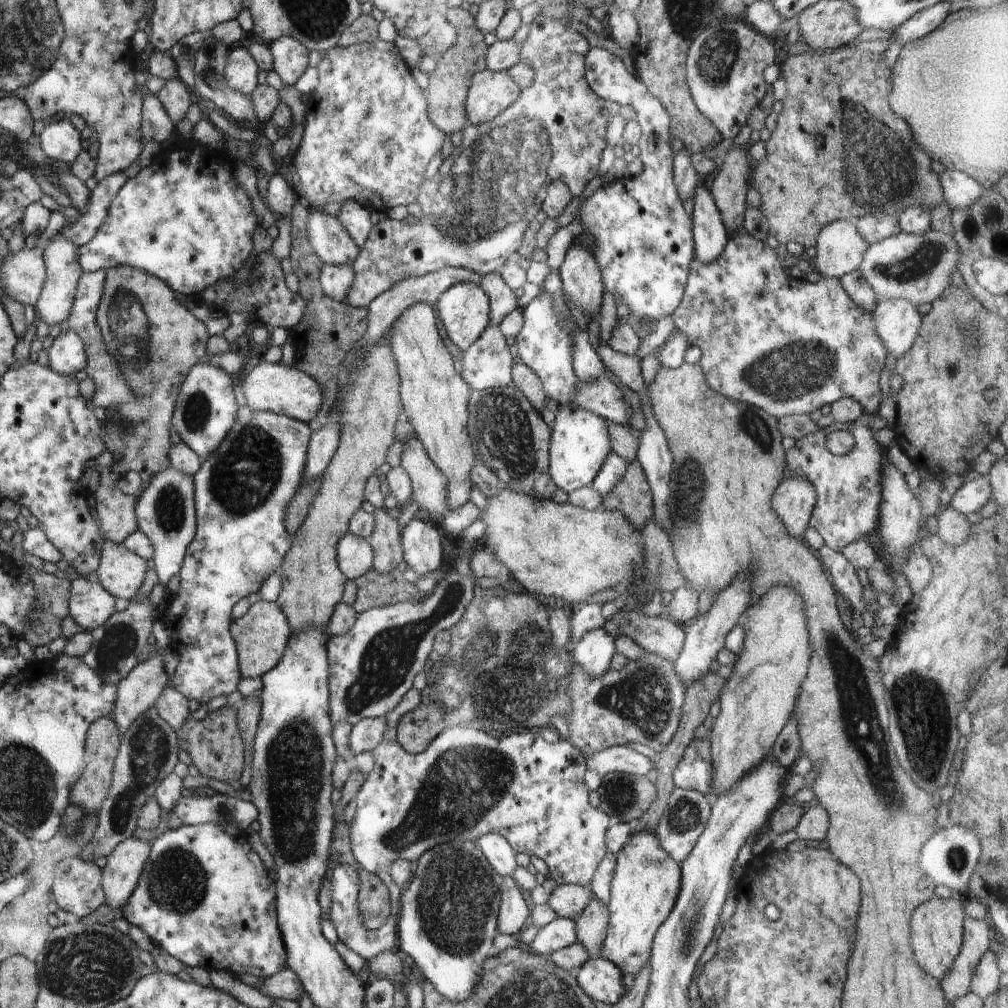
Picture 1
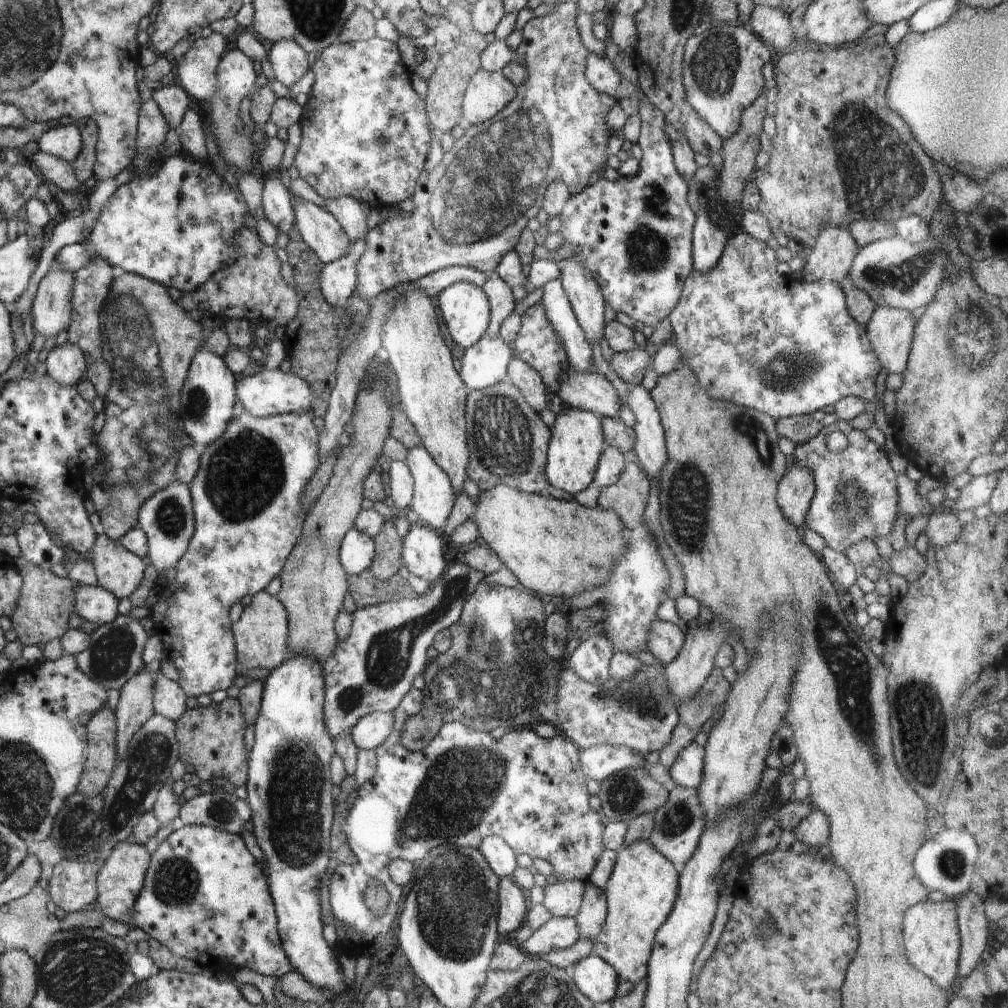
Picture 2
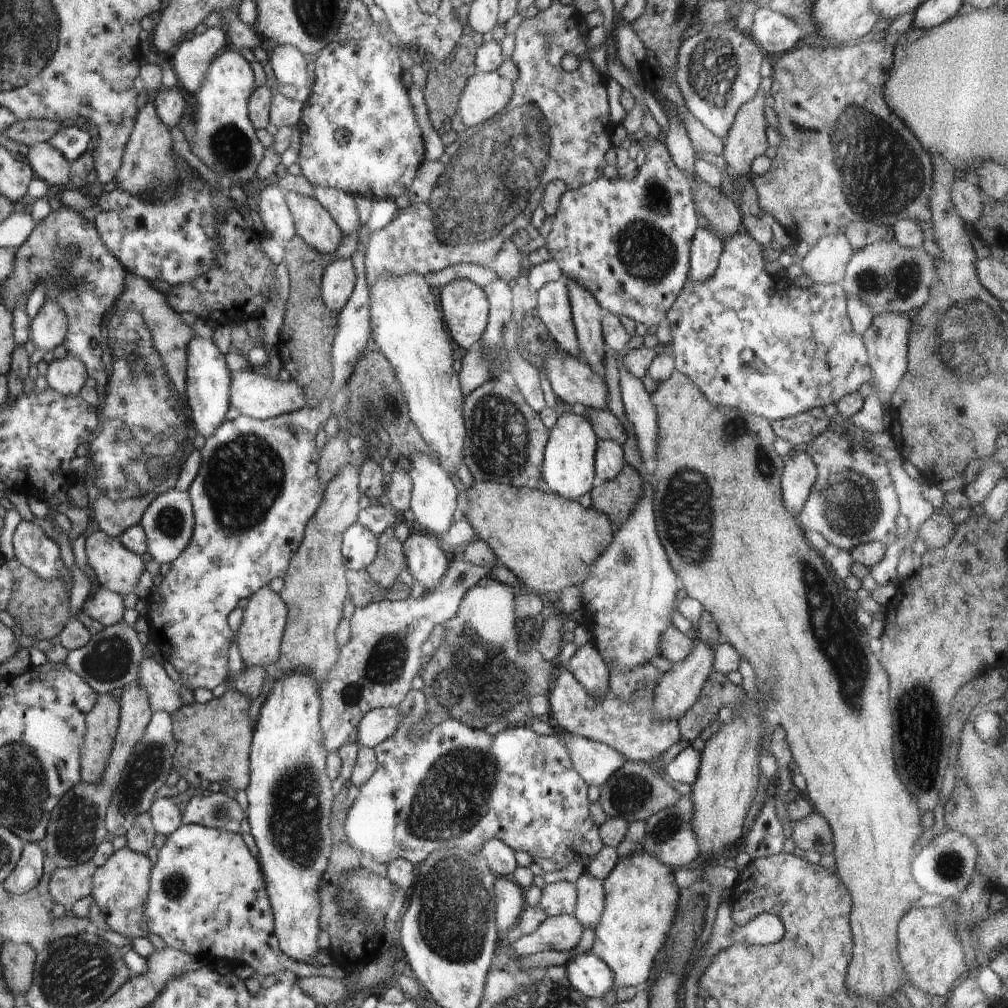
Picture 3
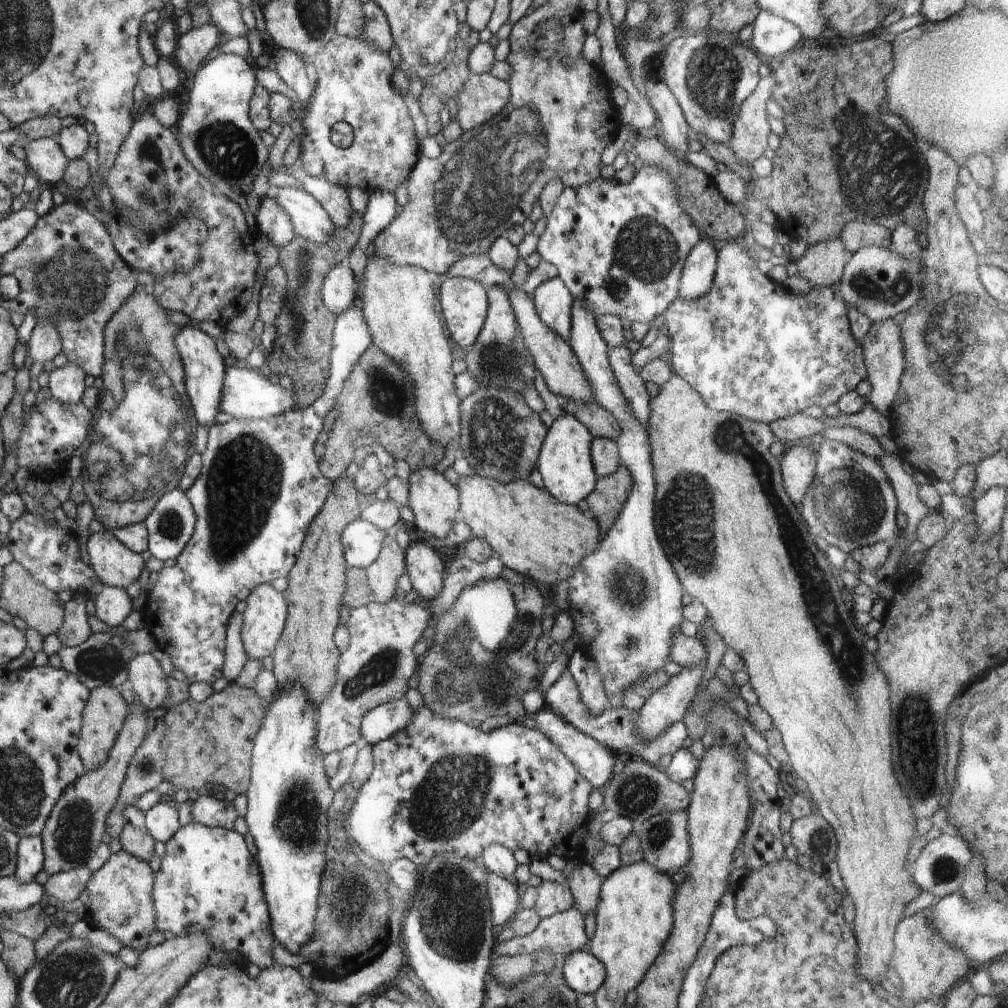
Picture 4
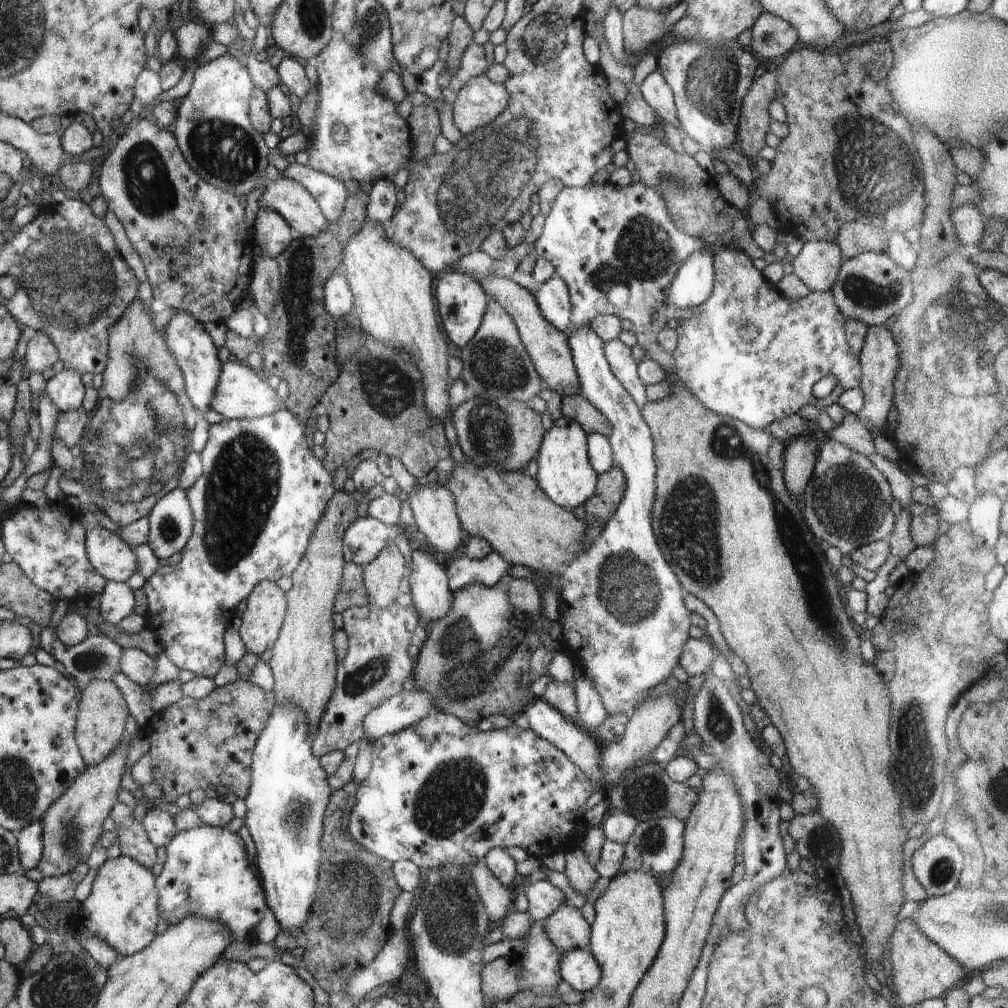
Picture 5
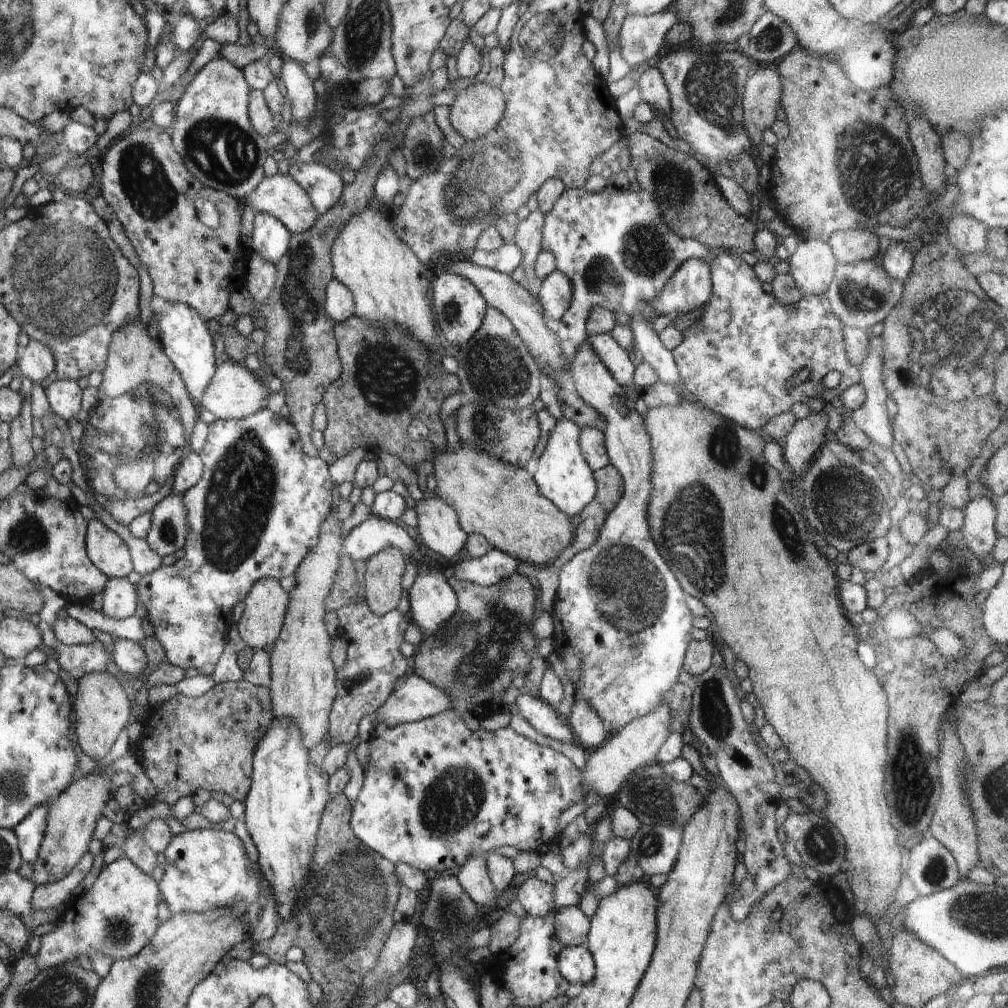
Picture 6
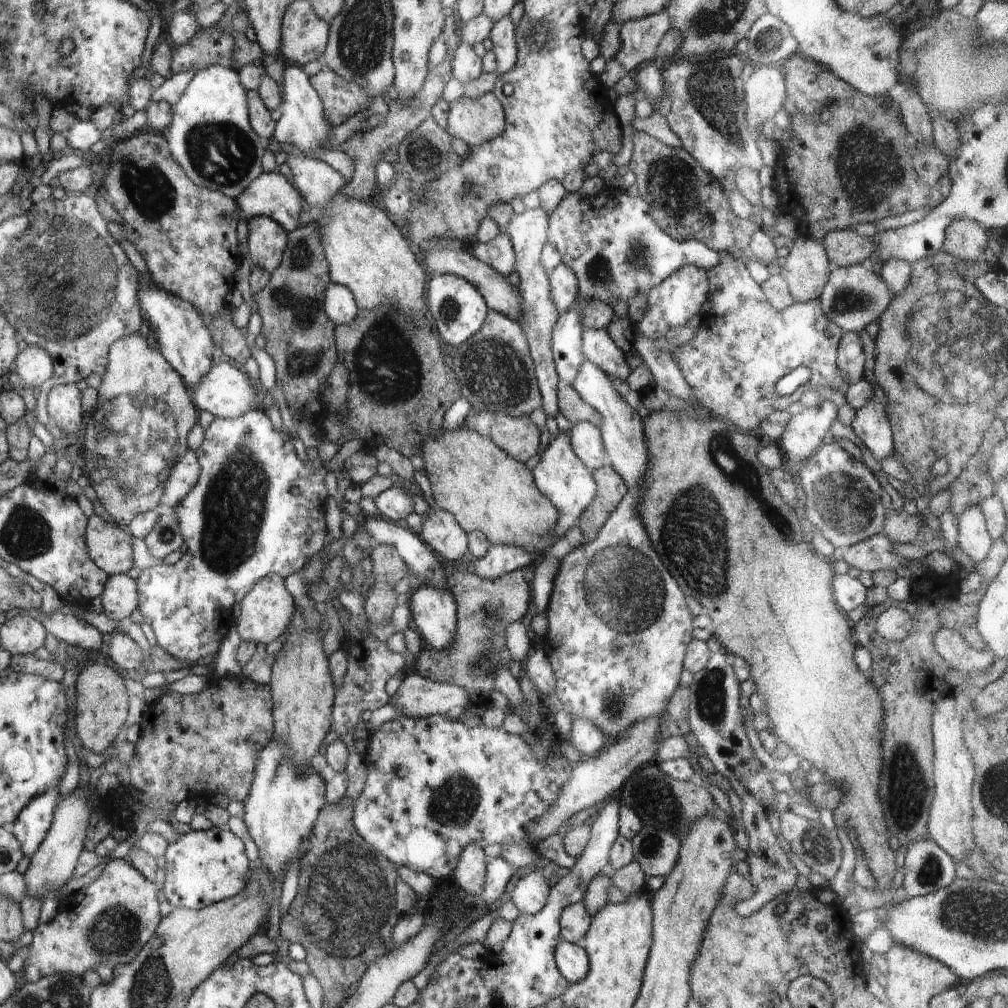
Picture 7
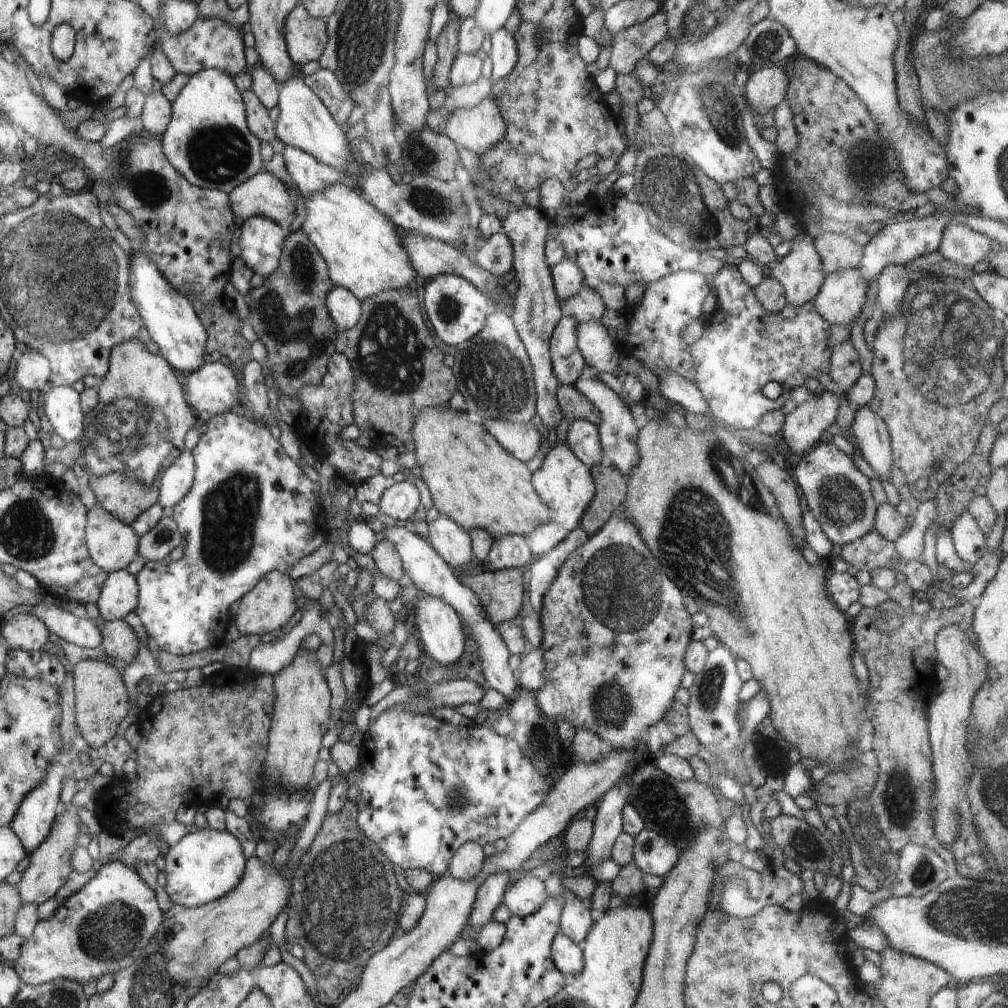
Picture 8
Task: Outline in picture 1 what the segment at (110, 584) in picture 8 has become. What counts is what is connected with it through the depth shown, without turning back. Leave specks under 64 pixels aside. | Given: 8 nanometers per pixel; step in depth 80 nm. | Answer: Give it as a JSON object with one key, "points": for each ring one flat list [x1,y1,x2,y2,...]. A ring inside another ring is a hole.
{"points":[[77,577,71,582,69,616,83,631,94,631,114,615,114,596,101,584]]}

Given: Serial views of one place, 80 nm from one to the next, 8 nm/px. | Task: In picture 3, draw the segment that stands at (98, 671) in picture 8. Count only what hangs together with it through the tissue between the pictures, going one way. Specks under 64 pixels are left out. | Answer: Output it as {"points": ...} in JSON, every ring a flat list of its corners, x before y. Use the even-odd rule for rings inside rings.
{"points":[[110,693,101,694,97,704,90,710,90,734,85,734,86,750,82,750,82,780,85,783,97,783,108,768,108,758,112,758,114,736,120,726,120,698,114,698]]}

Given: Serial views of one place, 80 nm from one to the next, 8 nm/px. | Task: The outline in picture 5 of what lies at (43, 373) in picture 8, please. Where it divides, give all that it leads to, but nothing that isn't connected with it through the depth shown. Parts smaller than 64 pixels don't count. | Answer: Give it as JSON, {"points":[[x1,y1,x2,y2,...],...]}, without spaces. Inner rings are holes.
{"points":[[42,331,31,333,26,354,23,358,30,372,43,372,59,360,59,352,52,339]]}

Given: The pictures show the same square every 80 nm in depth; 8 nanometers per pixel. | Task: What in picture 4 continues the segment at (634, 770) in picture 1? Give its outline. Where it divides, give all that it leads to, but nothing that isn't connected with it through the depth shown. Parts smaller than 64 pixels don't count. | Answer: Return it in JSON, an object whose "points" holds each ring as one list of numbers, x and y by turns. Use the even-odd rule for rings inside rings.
{"points":[[545,707,532,717,536,720,537,727,542,734,545,734,560,750,570,759,574,768,588,781,593,787,603,789,610,777,619,768,621,756,606,748,603,744,596,742,586,734,576,730,571,724,566,724,554,711]]}

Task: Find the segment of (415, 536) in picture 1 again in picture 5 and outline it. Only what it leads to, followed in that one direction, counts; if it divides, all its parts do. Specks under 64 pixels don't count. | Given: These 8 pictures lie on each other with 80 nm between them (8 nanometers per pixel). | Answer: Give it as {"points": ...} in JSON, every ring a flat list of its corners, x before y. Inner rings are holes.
{"points":[[416,549,411,555,411,569,409,570,411,586,412,609,416,610,421,620,435,621,443,617,452,604,453,594,449,589,447,571,434,559,428,551]]}

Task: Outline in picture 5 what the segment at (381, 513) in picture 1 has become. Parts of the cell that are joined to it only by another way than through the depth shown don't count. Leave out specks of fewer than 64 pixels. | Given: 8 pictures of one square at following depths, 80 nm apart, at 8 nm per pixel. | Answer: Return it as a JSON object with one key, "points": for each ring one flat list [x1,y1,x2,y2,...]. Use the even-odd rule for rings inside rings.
{"points":[[394,542,386,544,370,564,363,566,363,579,369,602,387,609,400,595,399,584,405,575,406,560]]}

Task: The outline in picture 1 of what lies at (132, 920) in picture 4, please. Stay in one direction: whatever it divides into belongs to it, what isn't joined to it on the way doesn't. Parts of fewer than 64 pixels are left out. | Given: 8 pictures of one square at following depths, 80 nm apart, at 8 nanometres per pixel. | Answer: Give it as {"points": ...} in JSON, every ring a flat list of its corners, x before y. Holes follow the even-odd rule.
{"points":[[126,838,107,857,108,863,100,870,104,905,112,909,124,908,138,886,142,870,150,855,150,844,145,840]]}

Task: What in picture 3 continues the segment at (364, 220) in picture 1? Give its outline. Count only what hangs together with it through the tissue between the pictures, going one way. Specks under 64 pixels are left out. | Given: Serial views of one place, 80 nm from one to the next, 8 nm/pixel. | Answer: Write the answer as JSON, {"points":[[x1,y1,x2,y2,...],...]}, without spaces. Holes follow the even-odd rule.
{"points":[[313,187,316,200,330,213,344,235,360,226,360,219,351,194,322,187]]}

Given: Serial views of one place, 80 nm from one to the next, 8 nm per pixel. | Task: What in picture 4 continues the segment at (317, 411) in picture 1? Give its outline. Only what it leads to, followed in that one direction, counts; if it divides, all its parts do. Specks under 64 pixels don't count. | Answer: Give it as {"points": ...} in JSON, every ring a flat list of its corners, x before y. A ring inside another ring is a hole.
{"points":[[243,364,226,365,224,377,221,410,231,414,234,419,265,419,294,409,297,404,297,394,292,389,283,388,280,383,272,383,263,378,256,370]]}

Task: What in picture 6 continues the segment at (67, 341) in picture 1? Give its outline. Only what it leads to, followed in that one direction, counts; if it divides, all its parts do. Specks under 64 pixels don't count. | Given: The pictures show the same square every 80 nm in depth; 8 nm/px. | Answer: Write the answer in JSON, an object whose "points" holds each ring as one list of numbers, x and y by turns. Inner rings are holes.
{"points":[[56,379,45,388,50,408,65,421,74,419,80,412,82,394,76,381,76,379]]}

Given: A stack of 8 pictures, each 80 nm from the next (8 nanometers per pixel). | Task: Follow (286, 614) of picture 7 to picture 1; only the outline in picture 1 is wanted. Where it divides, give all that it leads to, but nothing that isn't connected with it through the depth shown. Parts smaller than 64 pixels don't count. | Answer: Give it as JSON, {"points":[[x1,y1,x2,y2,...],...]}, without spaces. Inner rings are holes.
{"points":[[262,599,252,606,247,605,245,614,231,622,231,636,237,649,241,677,262,678,273,670,282,659,291,634,286,616,276,602,268,603]]}

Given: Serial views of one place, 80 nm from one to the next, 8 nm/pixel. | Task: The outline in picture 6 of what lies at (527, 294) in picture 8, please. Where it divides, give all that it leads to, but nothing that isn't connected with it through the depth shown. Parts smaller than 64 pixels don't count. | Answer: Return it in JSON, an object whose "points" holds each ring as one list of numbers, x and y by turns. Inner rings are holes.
{"points":[[539,210,531,212,524,221,520,221,515,242,523,254,526,273,533,271,537,256,541,251,545,214]]}

